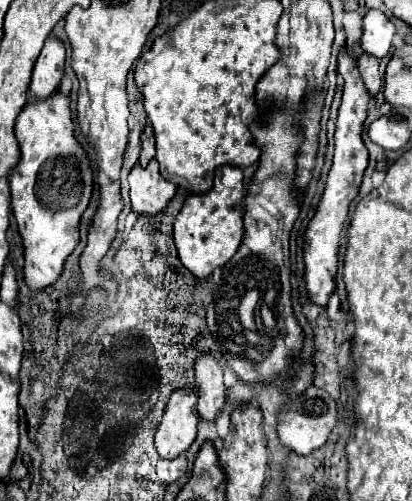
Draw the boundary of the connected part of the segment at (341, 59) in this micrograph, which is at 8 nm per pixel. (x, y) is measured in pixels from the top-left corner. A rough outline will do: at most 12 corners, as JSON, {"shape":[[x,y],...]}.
{"shape":[[342,46],[334,164],[304,234],[306,288],[326,306],[368,150],[370,92]]}

